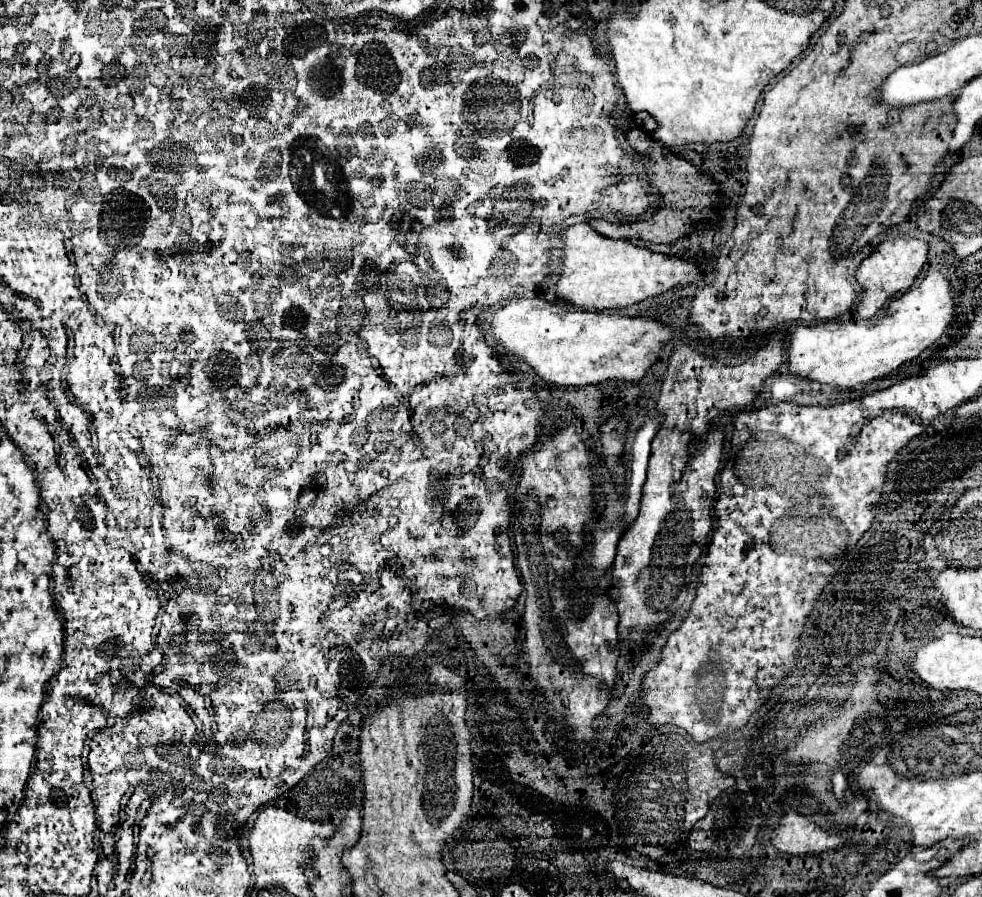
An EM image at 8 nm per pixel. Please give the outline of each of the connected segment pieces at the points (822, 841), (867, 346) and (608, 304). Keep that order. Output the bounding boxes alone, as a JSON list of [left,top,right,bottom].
[[773,811,845,855],[789,271,955,387],[555,223,699,309]]

